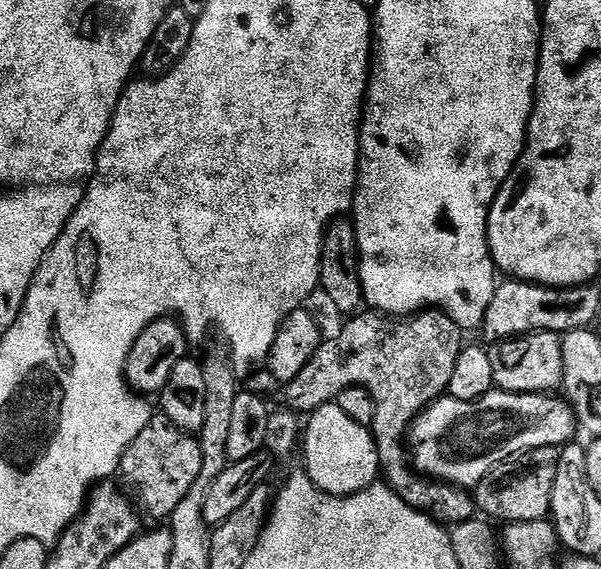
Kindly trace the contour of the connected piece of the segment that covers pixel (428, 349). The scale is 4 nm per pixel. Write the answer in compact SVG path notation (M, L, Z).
M365 310L354 315L341 328L341 333L334 340L322 339L319 350L315 350L315 358L307 362L307 366L295 379L284 385L285 400L290 409L300 409L300 404L309 400L309 388L333 388L340 390L359 386L365 388L371 398L375 398L375 422L372 426L373 441L377 444L377 453L381 463L380 475L391 491L399 494L407 506L425 513L442 526L462 524L474 519L475 500L466 489L456 488L454 484L445 484L441 480L434 480L421 475L411 463L410 453L407 451L406 436L413 420L426 406L440 400L449 391L451 374L455 371L455 362L459 358L463 347L463 329L454 322L448 314L440 310L422 310L411 316L398 318L382 314L376 310Z

